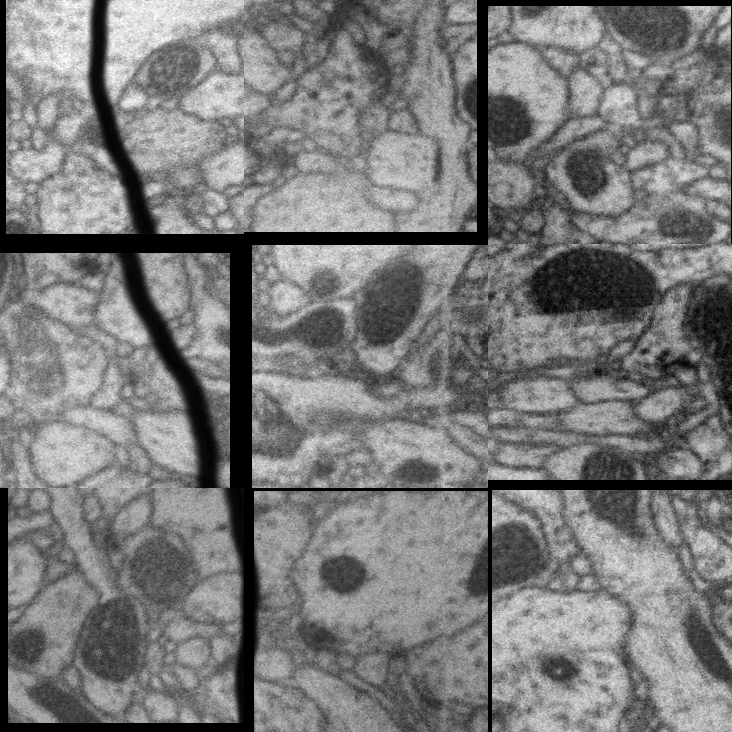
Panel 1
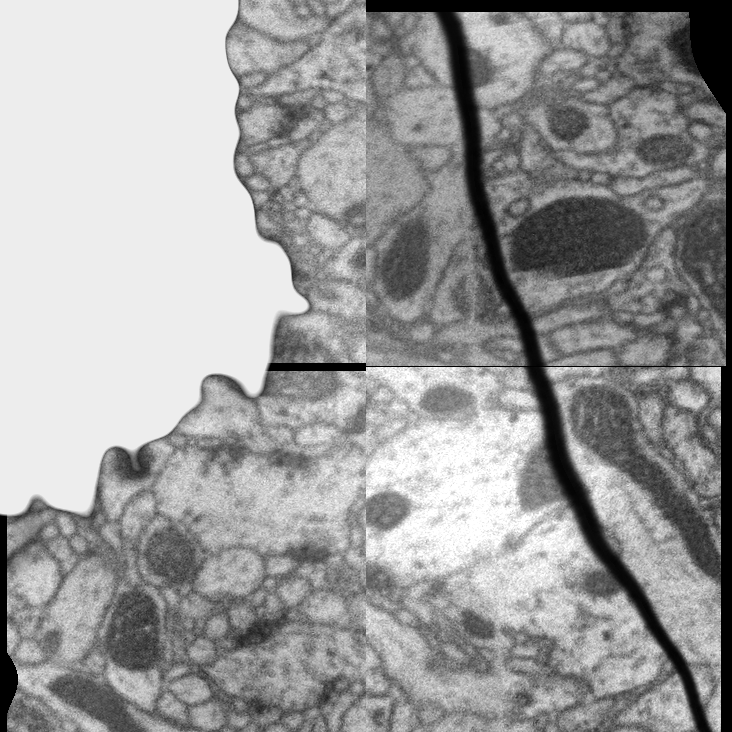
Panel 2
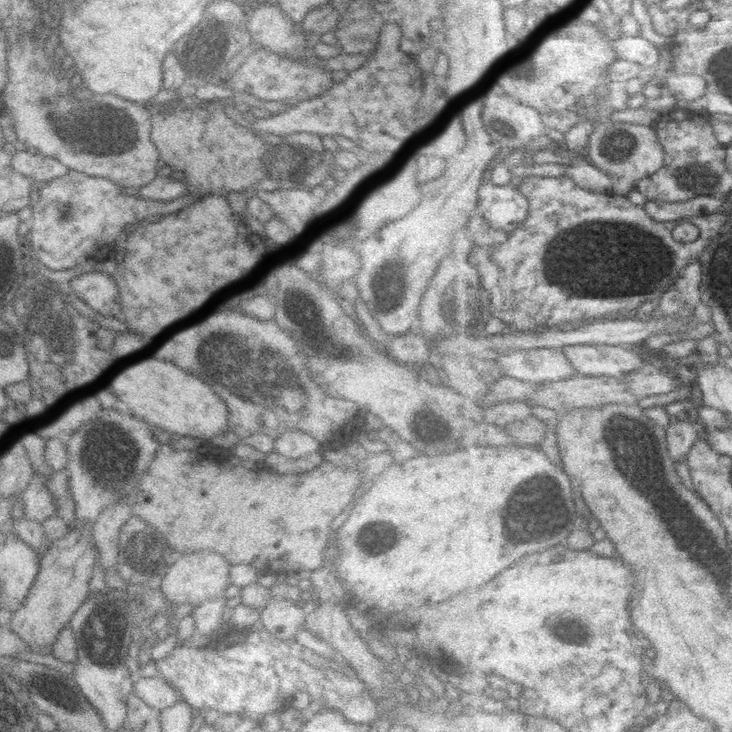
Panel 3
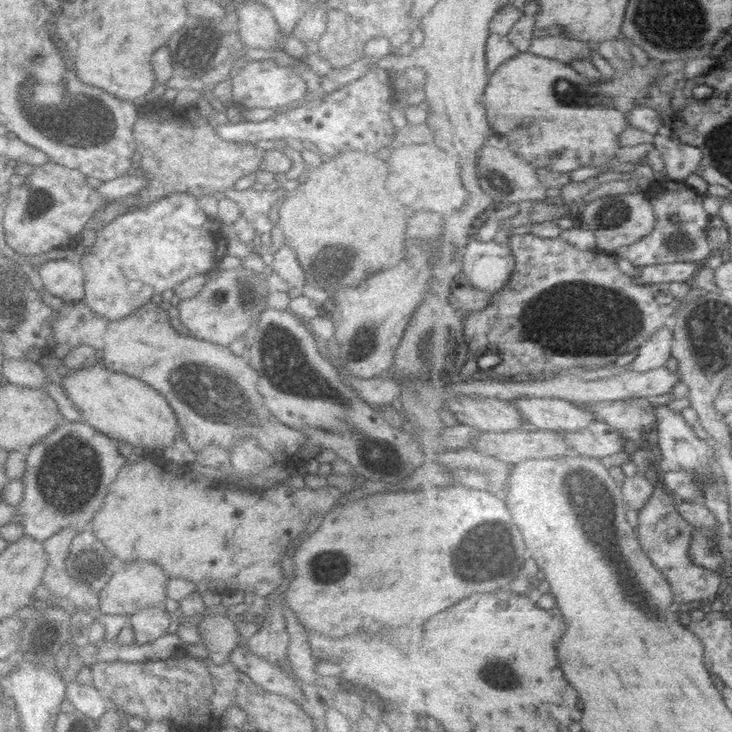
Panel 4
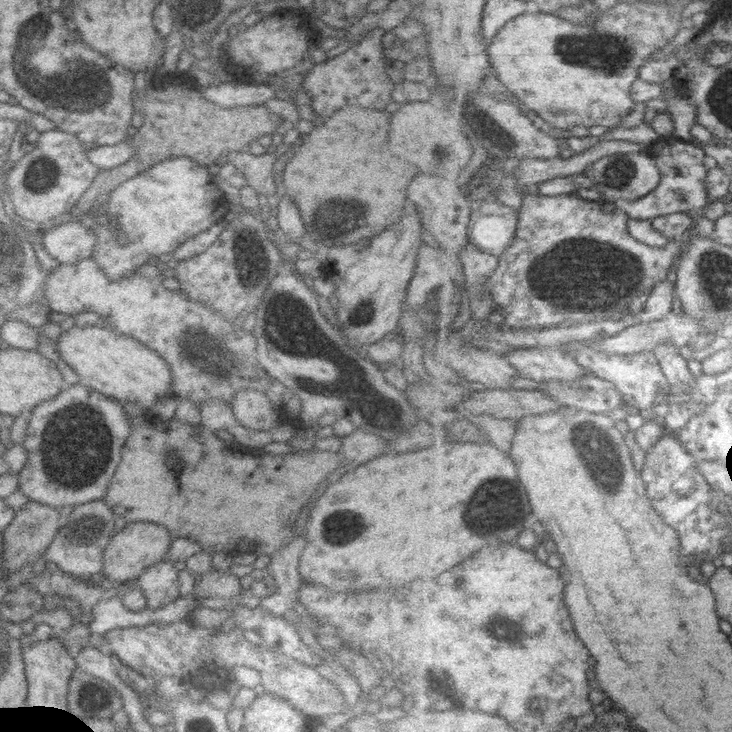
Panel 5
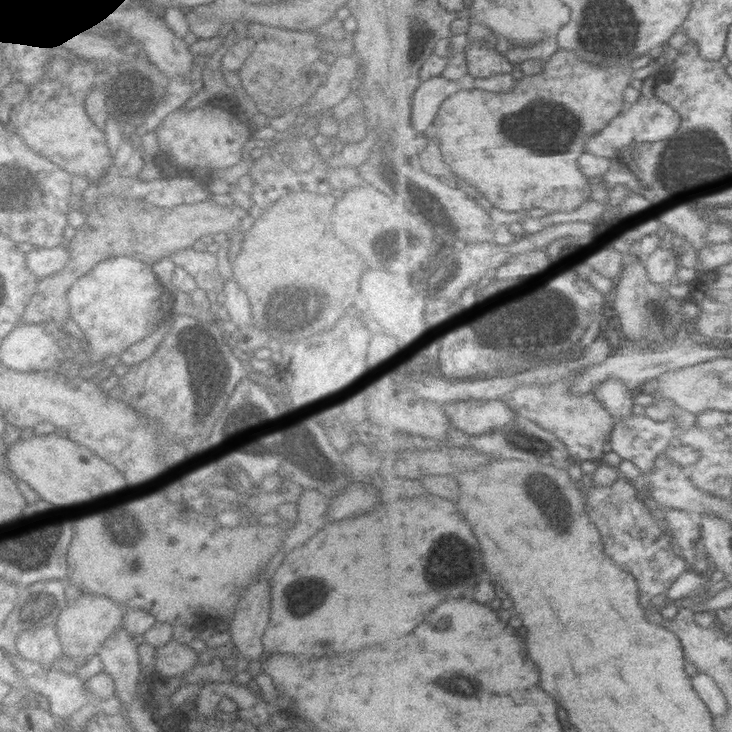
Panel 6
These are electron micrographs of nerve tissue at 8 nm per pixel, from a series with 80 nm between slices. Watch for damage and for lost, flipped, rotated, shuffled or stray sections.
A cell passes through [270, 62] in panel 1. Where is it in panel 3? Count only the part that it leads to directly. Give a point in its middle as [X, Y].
[269, 26]

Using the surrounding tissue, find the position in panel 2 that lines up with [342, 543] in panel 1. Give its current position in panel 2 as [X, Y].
[380, 478]

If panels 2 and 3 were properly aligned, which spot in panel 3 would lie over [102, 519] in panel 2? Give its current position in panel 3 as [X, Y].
[80, 507]

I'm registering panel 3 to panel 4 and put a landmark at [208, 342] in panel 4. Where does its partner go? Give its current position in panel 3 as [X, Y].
[229, 313]

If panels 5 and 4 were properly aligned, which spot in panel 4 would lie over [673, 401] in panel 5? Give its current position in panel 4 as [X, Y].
[665, 447]

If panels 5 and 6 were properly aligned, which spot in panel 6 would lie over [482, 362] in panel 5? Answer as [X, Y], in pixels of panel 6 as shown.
[430, 417]

